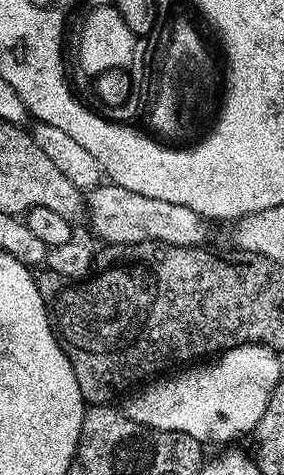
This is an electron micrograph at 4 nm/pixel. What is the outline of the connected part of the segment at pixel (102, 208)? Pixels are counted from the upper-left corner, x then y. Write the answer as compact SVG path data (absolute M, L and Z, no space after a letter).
M102 183L88 190L87 222L93 233L110 246L138 245L140 241L158 241L164 245L205 245L208 242L210 222L191 207L179 207L179 203L167 203L167 199L147 199L147 195L135 195L127 187Z

